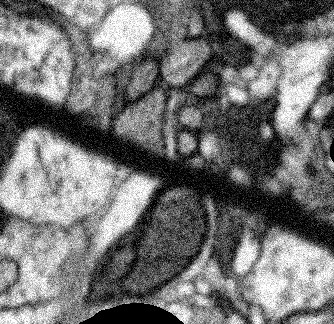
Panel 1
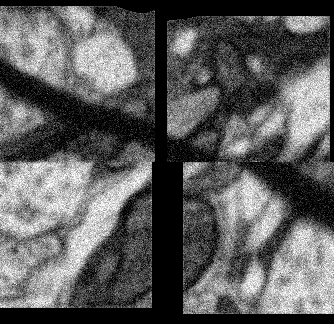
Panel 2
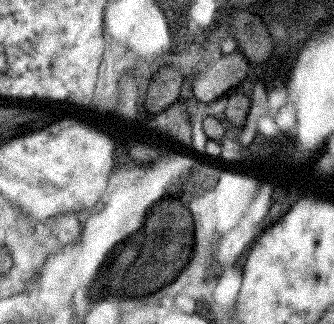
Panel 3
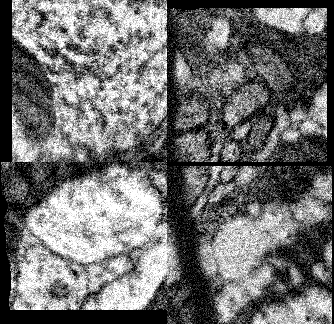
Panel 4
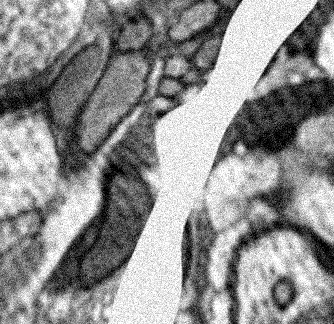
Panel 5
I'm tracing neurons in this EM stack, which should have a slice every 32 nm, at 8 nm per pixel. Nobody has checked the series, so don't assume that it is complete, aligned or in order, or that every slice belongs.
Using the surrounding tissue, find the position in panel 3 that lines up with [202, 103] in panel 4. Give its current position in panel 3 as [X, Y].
[174, 80]

